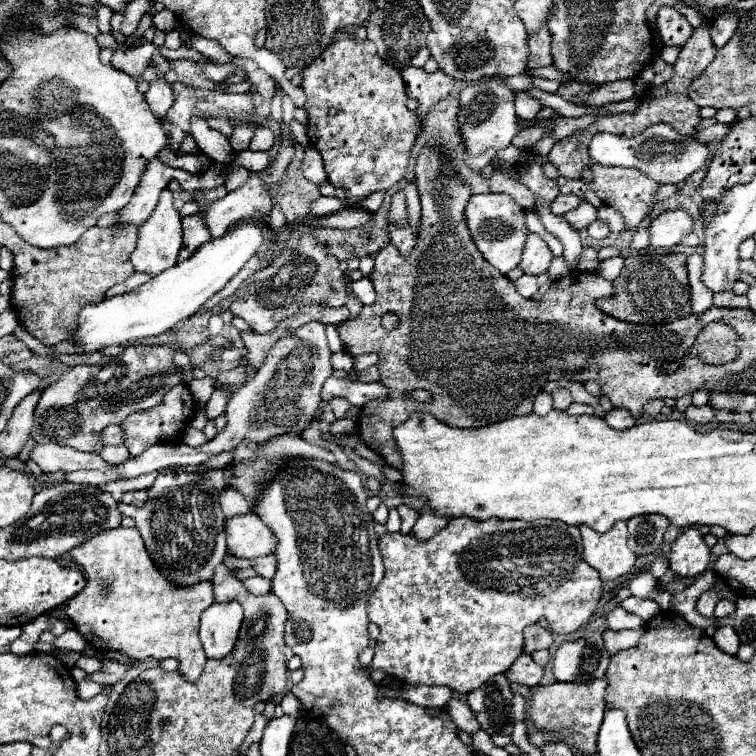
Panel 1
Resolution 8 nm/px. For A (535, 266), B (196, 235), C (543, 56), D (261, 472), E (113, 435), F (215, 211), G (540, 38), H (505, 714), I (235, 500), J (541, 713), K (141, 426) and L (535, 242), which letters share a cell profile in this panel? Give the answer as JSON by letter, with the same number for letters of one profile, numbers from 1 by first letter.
{"A":1,"B":2,"C":3,"D":4,"E":5,"F":6,"G":3,"H":7,"I":8,"J":9,"K":10,"L":1}

